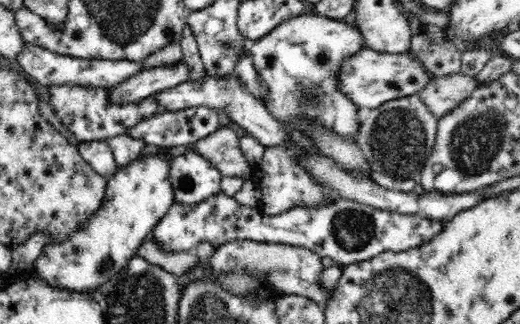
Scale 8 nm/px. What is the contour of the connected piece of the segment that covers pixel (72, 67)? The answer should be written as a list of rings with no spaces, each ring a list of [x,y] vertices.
[[[24,43],[22,55],[16,59],[18,65],[22,67],[23,74],[31,80],[40,90],[45,92],[48,87],[54,85],[67,85],[68,87],[98,87],[105,90],[114,89],[140,73],[144,69],[144,60],[108,60],[108,59],[80,59],[76,57],[66,57],[56,55],[45,49],[40,49],[35,45]]]

